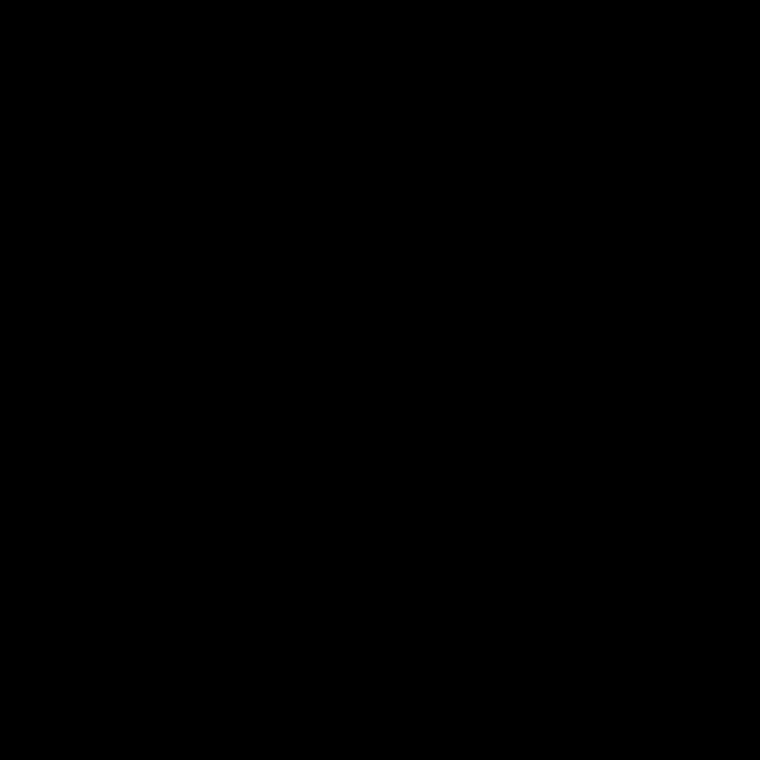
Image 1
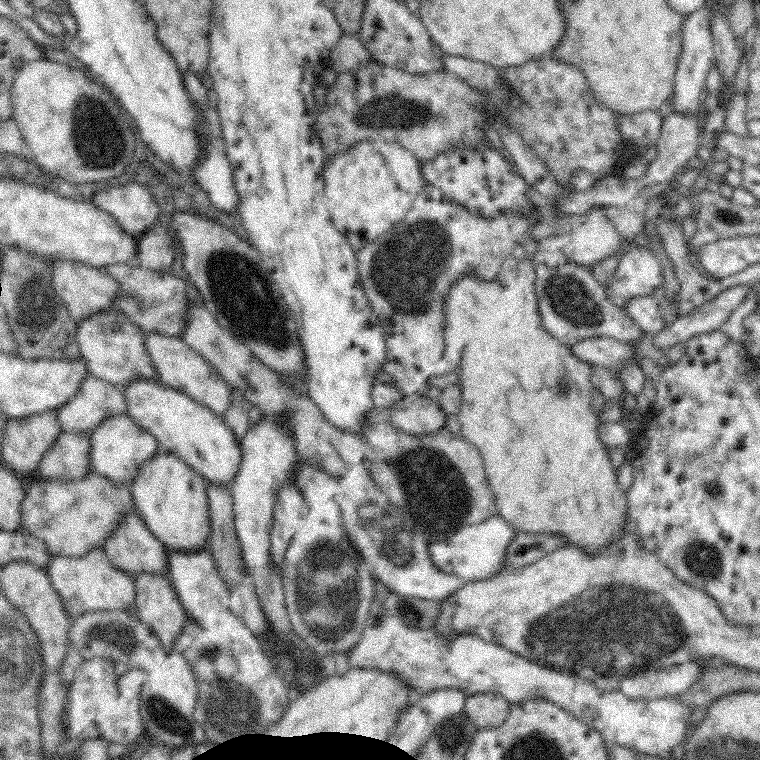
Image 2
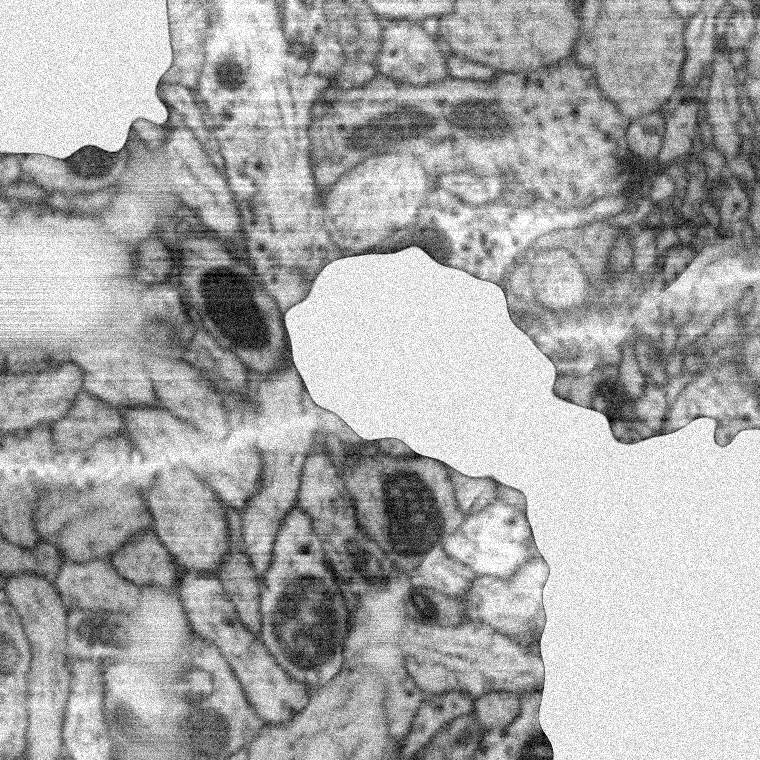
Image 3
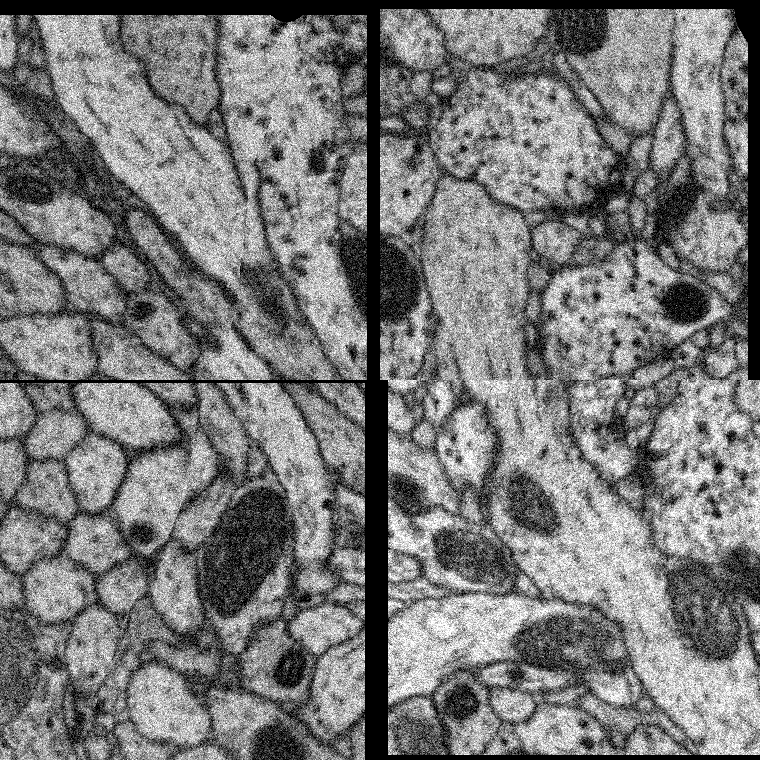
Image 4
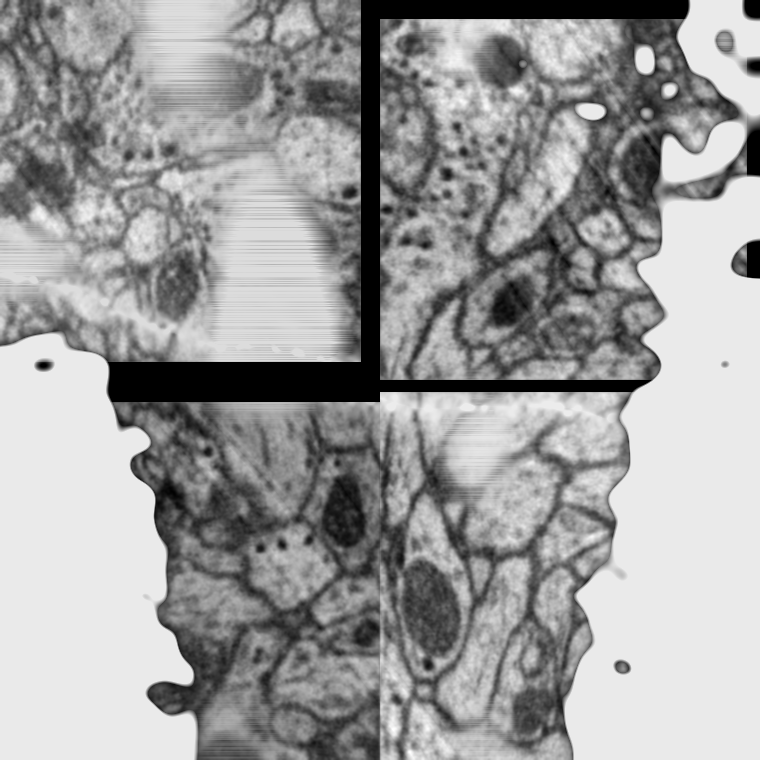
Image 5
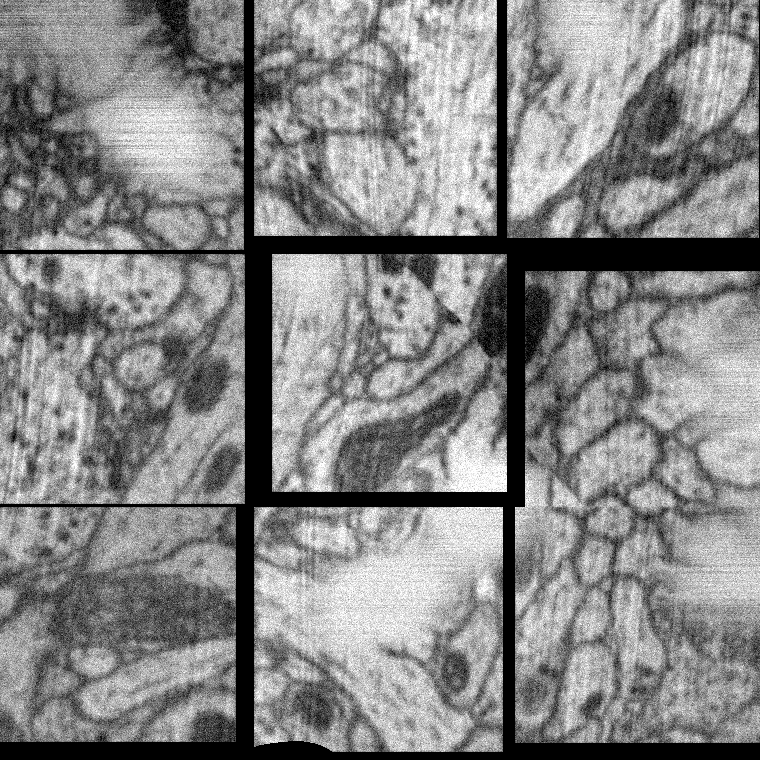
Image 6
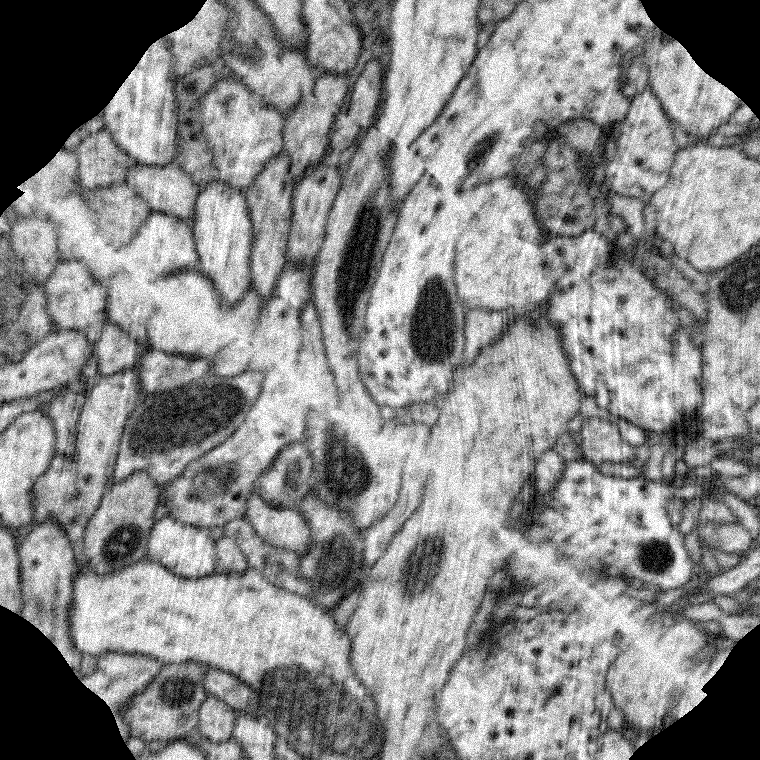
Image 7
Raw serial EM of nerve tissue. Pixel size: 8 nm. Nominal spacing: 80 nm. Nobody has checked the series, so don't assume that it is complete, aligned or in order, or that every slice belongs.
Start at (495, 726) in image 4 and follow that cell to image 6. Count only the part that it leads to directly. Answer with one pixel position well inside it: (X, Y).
(320, 732)

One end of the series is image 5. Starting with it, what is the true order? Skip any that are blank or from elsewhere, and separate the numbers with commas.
5, 3, 2, 6, 7, 4

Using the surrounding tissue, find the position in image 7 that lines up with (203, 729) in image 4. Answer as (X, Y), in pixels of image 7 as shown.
(23, 526)

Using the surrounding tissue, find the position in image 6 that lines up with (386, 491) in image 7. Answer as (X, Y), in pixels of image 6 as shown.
(332, 439)

